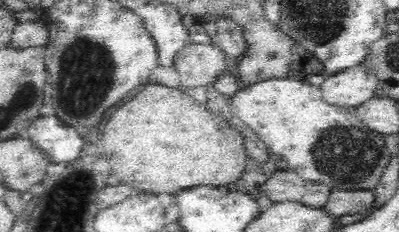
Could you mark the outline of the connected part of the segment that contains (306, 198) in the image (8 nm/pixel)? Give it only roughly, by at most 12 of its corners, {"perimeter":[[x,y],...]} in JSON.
{"perimeter":[[290,168],[260,186],[273,204],[325,207],[328,185],[305,180]]}

